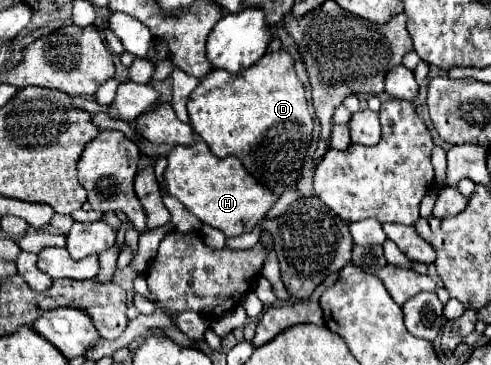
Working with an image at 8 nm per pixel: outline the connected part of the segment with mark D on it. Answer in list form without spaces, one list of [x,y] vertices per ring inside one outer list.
[[[279,50],[265,54],[257,64],[243,72],[237,72],[235,76],[223,70],[213,70],[211,74],[199,80],[199,86],[191,92],[187,102],[191,126],[209,144],[211,152],[219,158],[225,158],[229,154],[237,156],[243,166],[259,182],[263,182],[263,186],[277,194],[283,194],[283,190],[295,186],[313,132],[313,116],[307,108],[305,88],[297,78],[293,64],[293,56],[285,50]]]

